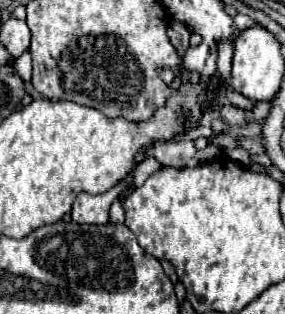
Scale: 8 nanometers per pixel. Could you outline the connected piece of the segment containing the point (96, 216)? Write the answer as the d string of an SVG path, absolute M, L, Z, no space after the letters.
M129 174L125 180L121 180L117 186L113 186L111 190L103 192L103 194L87 194L87 192L81 192L77 194L75 198L75 204L73 204L73 210L71 210L71 216L77 224L107 224L109 222L109 206L111 202L127 188L131 186L131 180L133 176Z

